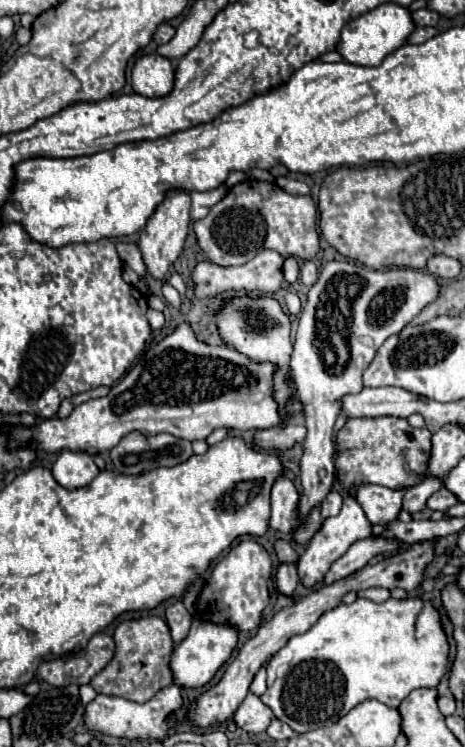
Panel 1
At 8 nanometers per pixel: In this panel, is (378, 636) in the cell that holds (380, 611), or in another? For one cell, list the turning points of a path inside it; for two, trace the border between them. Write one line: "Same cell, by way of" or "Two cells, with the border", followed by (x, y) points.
Same cell, by way of (382, 624)

